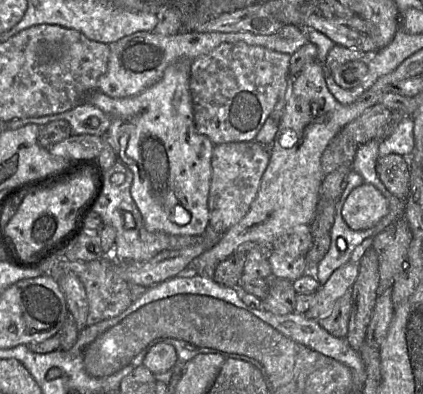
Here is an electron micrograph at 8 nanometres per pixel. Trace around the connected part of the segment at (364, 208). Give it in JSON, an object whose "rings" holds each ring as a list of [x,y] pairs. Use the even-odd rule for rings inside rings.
{"rings":[[[364,182],[349,194],[342,215],[351,229],[363,230],[375,226],[388,212],[387,198],[374,185]]]}

